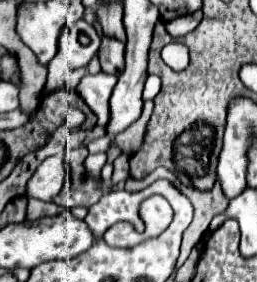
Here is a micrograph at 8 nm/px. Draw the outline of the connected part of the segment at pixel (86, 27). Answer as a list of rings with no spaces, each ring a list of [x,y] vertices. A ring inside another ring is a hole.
[[[85,20],[75,22],[71,28],[65,28],[59,38],[59,52],[49,62],[49,72],[65,72],[71,68],[87,66],[93,54],[99,50],[99,34]]]

